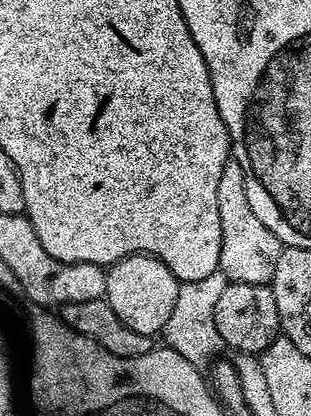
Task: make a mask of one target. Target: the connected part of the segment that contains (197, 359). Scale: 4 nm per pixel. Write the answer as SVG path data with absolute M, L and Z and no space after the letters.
M220 270L212 272L206 278L197 279L195 282L183 282L179 298L176 299L175 310L168 319L163 333L164 343L181 357L187 358L196 368L208 369L220 355L218 353L220 348L224 347L224 340L215 324L215 307L228 283L228 276Z

